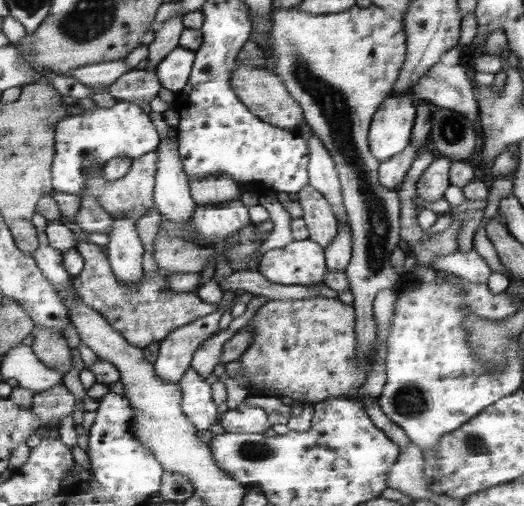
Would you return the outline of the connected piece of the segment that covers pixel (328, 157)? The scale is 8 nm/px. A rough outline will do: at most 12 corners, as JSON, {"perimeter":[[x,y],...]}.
{"perimeter":[[312,133],[310,184],[349,222],[340,175],[325,143]]}

